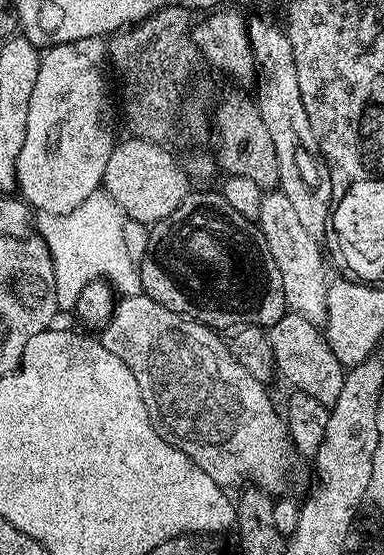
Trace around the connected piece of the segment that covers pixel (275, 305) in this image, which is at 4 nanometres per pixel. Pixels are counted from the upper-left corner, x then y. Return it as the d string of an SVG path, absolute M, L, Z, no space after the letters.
M193 190L162 221L151 224L148 232L148 248L139 259L140 289L158 305L166 305L179 315L196 319L213 329L220 327L263 327L271 329L286 313L282 293L282 273L270 257L268 242L262 237L259 226L253 220L234 213L233 207L224 200L223 194Z

